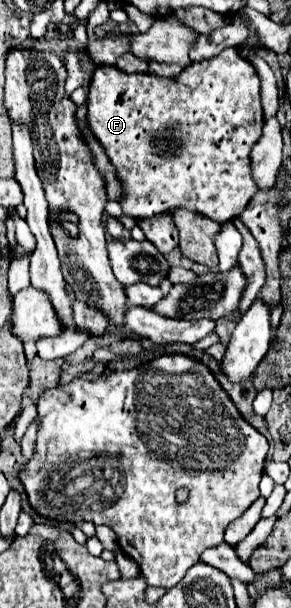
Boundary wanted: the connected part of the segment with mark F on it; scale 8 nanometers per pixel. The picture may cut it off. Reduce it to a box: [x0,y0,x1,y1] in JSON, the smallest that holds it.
[87,48,265,224]

